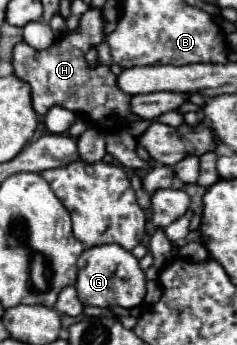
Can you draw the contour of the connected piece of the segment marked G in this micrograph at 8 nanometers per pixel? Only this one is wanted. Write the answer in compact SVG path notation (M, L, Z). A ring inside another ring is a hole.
M98 245L86 249L78 259L78 299L84 305L110 307L118 305L124 309L134 309L144 301L146 277L138 265L138 259L120 245Z

